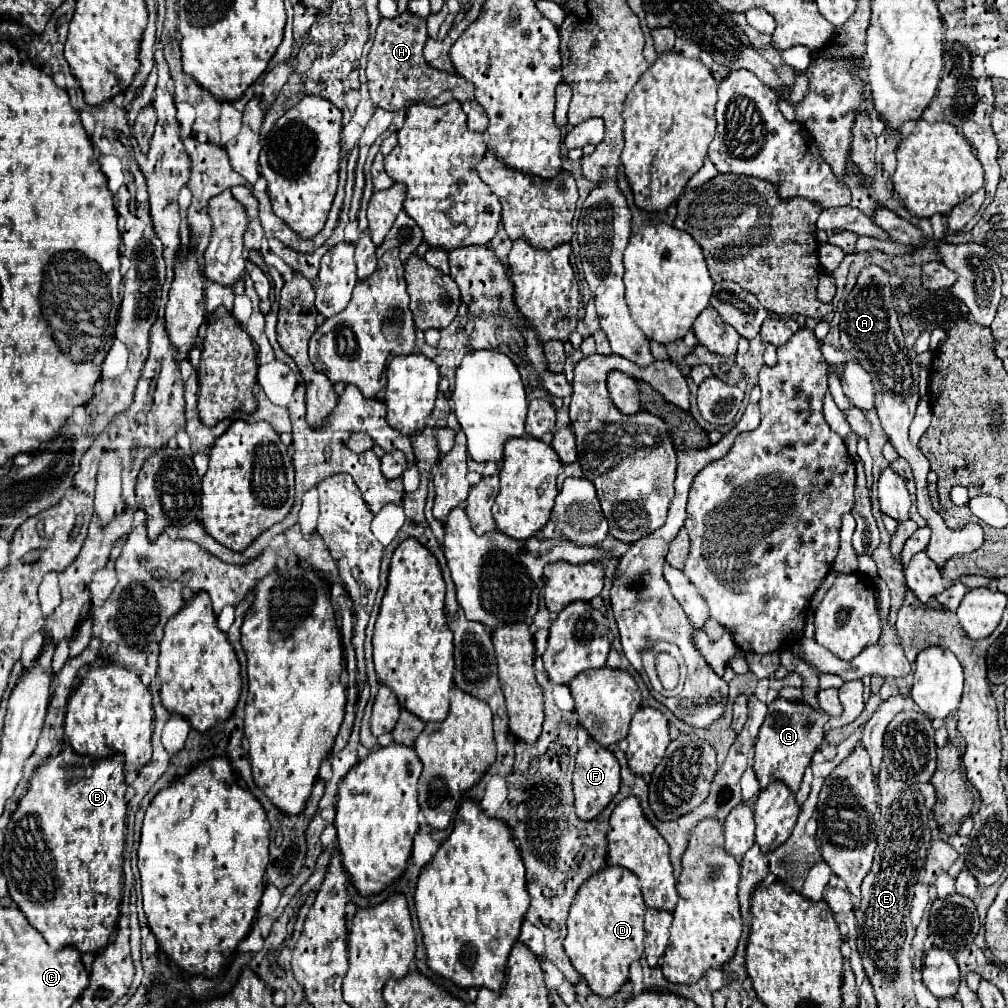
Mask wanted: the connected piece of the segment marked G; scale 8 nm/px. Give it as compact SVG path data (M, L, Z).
M777 697L769 705L769 713L755 741L755 759L753 759L753 769L761 789L765 789L771 781L783 781L791 791L799 789L799 783L803 779L807 765L811 763L813 753L819 749L823 741L823 725L827 721L829 721L827 713L815 711L811 705L803 701L787 701Z

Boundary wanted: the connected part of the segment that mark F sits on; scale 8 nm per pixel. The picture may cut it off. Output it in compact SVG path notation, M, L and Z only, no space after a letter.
M589 739L587 745L577 751L577 765L573 771L573 789L575 789L575 811L579 819L587 819L587 821L595 819L611 803L611 799L617 795L621 785L619 769L621 769L619 761L613 755L613 751L609 751L601 743L595 743L595 739Z

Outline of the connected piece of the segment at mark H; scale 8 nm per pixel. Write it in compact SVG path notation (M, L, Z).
M403 11L403 15L397 15L395 19L381 19L367 61L369 93L371 101L377 107L387 111L407 111L407 107L411 107L415 101L423 101L427 105L443 105L451 99L457 99L459 103L475 99L475 89L461 75L429 77L431 67L423 59L425 41L427 41L425 19L419 19L409 11Z

